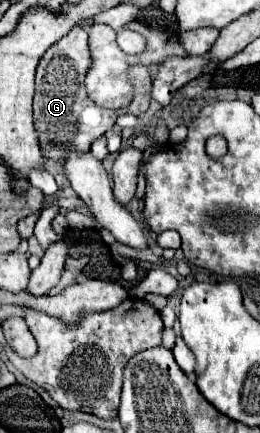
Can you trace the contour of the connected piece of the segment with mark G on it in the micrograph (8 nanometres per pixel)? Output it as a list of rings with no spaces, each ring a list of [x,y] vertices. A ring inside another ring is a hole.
[[[72,30],[60,42],[52,44],[40,58],[36,70],[36,96],[34,96],[34,126],[40,138],[40,150],[44,158],[52,162],[64,162],[72,152],[86,154],[96,138],[102,138],[122,114],[142,114],[150,104],[150,72],[144,66],[144,88],[136,88],[134,98],[128,106],[118,110],[108,110],[96,106],[84,88],[84,78],[92,66],[88,50],[88,32]]]

